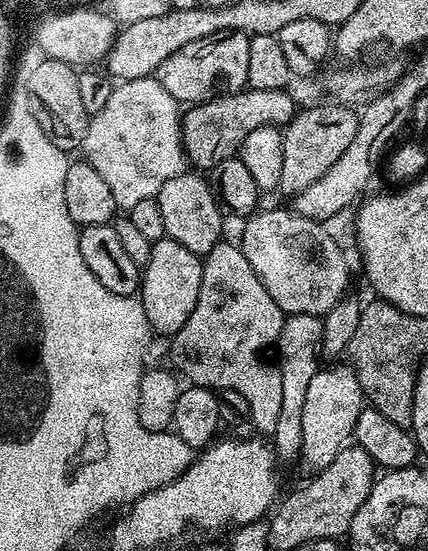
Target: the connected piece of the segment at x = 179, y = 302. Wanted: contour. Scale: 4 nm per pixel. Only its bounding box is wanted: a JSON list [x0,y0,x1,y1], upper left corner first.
[140,237,202,336]

